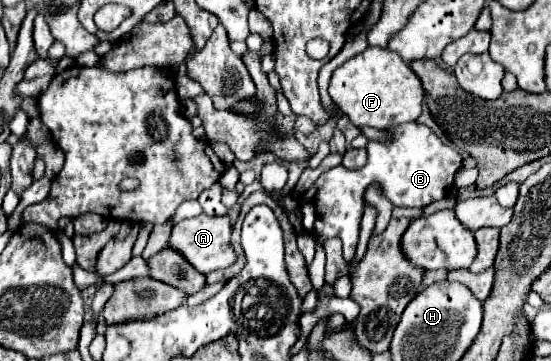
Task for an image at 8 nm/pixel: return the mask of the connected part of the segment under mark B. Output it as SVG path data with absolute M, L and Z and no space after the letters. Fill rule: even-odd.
M406 122L396 128L390 128L392 140L382 144L370 140L368 162L360 170L346 170L344 166L330 168L324 172L298 200L302 208L304 228L310 228L316 244L326 242L328 238L340 238L344 242L344 260L350 262L356 254L360 220L364 214L364 194L368 186L378 184L382 194L394 204L402 208L424 208L434 200L444 198L452 184L454 176L460 170L462 156L446 146L428 126L420 122Z

